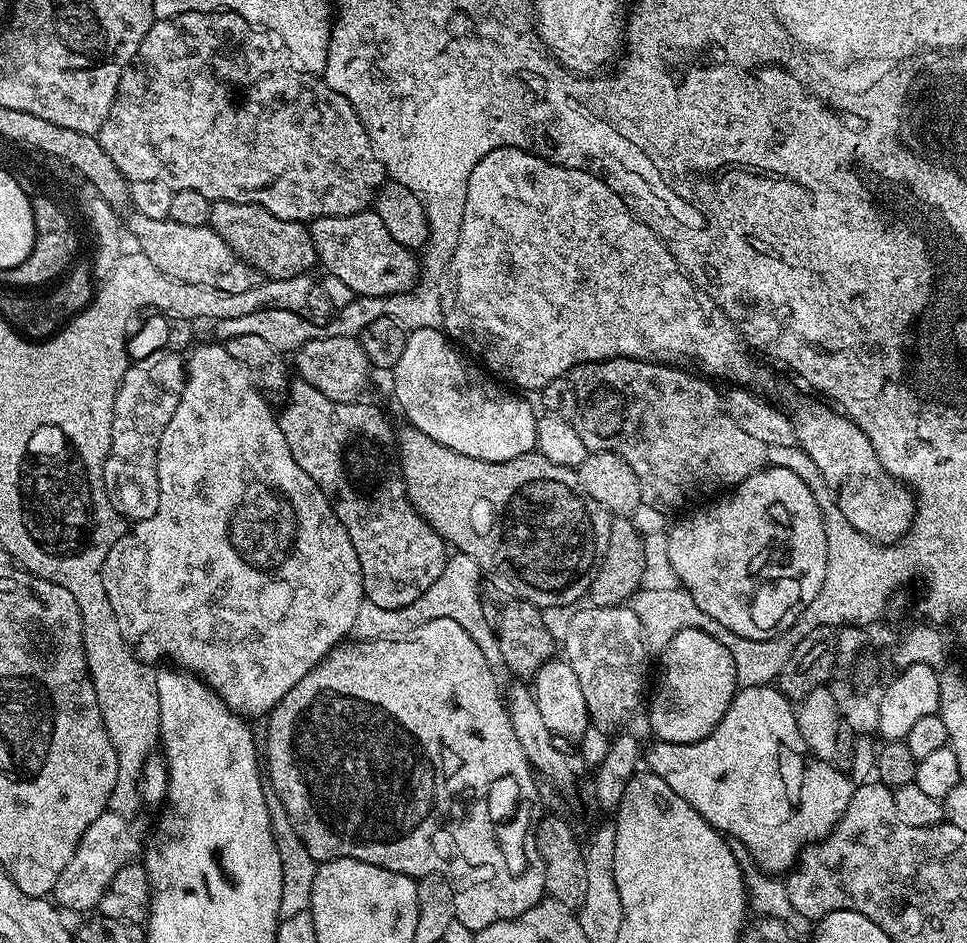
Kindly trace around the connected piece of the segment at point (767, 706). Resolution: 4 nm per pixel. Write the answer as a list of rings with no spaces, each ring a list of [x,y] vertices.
[[[767,684],[740,688],[730,702],[730,706],[726,710],[722,722],[718,722],[716,729],[706,738],[702,738],[698,742],[690,742],[689,744],[665,744],[663,742],[656,742],[653,745],[653,748],[649,752],[647,749],[646,752],[647,771],[658,774],[658,778],[662,778],[666,782],[666,786],[670,786],[670,790],[674,790],[674,794],[678,794],[678,798],[690,802],[690,806],[694,806],[694,810],[698,810],[698,814],[702,818],[706,818],[706,822],[710,822],[725,837],[731,838],[733,841],[741,840],[748,847],[749,854],[757,860],[753,861],[768,874],[787,873],[799,861],[800,851],[805,846],[814,844],[816,841],[822,840],[825,836],[830,835],[834,825],[842,818],[842,814],[848,805],[849,795],[854,787],[853,777],[847,771],[844,771],[845,773],[839,772],[835,768],[837,766],[835,763],[820,760],[817,756],[809,752],[807,746],[802,742],[802,734],[798,730],[796,708],[794,707],[793,701],[789,700],[780,691],[779,687],[769,686]]]

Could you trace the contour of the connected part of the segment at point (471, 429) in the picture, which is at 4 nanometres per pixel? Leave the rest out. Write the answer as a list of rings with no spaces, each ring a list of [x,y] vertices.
[[[439,328],[411,329],[402,358],[390,369],[390,376],[392,392],[408,419],[405,421],[434,438],[434,442],[466,454],[466,458],[510,462],[510,458],[518,458],[536,448],[537,409],[532,409],[522,397],[515,396],[520,394],[501,386],[487,371],[477,367]]]

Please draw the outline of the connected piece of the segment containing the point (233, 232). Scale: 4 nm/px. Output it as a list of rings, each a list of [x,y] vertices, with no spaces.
[[[218,200],[213,203],[208,224],[221,236],[222,242],[235,250],[236,255],[256,269],[261,277],[269,280],[294,278],[311,273],[311,268],[317,267],[311,231],[301,221],[274,218],[274,214],[257,204]]]

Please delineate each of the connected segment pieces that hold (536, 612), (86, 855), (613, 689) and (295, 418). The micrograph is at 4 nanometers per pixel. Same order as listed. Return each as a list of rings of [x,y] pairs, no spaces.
[[[484,578],[480,582],[480,605],[484,620],[496,635],[496,641],[500,647],[500,660],[516,675],[513,677],[535,677],[537,670],[545,662],[553,659],[552,632],[548,629],[547,622],[544,621],[545,613],[535,604],[524,600],[507,584],[497,582],[492,578]]]
[[[114,811],[103,812],[82,834],[78,846],[74,850],[74,858],[66,862],[66,870],[58,874],[58,882],[52,887],[51,895],[61,909],[79,914],[91,913],[99,905],[102,894],[110,886],[114,874],[122,870],[122,866],[133,863],[141,851],[142,844],[136,841],[132,828],[125,817]]]
[[[630,606],[614,608],[577,607],[568,620],[568,629],[564,632],[563,659],[578,674],[578,682],[582,685],[582,694],[586,697],[586,710],[589,721],[600,728],[619,729],[624,720],[624,714],[635,710],[640,704],[640,695],[644,692],[644,679],[648,676],[648,655],[650,649],[644,642],[642,624]]]
[[[299,378],[291,381],[286,393],[287,400],[288,405],[282,410],[279,409],[278,412],[280,429],[282,434],[286,434],[286,446],[290,446],[290,454],[294,454],[294,462],[298,462],[298,466],[302,466],[302,470],[306,470],[306,474],[310,474],[310,478],[314,478],[314,482],[324,492],[324,495],[328,497],[328,502],[336,512],[336,517],[342,522],[346,534],[350,534],[350,542],[354,542],[354,550],[358,554],[358,562],[362,570],[364,599],[374,602],[374,606],[382,606],[386,610],[398,610],[399,608],[410,606],[410,602],[414,602],[423,592],[430,590],[430,586],[434,586],[438,574],[442,574],[446,559],[446,551],[444,552],[446,541],[424,521],[418,514],[418,510],[414,510],[414,506],[408,501],[406,486],[400,473],[400,461],[396,446],[397,429],[395,427],[392,429],[392,424],[388,421],[387,414],[378,405],[362,404],[363,402],[348,404],[342,401],[332,401],[326,394],[322,394],[321,390],[315,389],[310,383]]]

